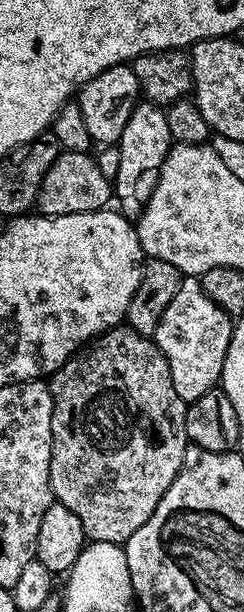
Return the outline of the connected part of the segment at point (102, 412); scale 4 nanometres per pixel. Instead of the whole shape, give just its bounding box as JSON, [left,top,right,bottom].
[49,327,189,545]

